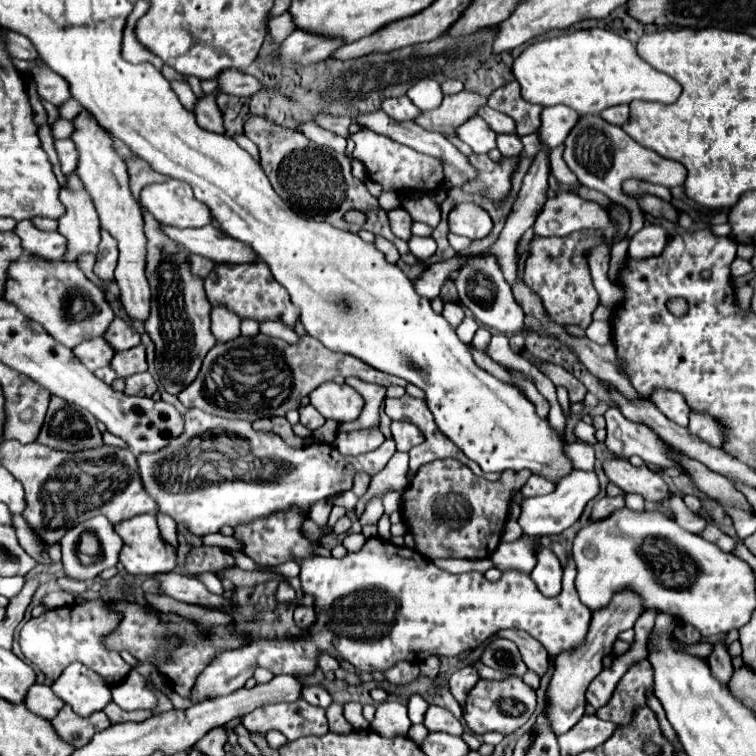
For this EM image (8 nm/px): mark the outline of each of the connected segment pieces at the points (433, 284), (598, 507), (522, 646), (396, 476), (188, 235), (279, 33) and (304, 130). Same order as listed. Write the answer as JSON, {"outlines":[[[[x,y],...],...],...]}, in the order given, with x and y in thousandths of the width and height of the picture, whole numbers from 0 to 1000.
{"outlines":[[[[599,339],[597,344],[589,347],[575,347],[567,349],[549,370],[546,370],[546,381],[554,384],[557,392],[562,394],[575,394],[581,392],[581,384],[586,378],[586,370],[594,365],[597,357],[607,357],[607,349],[612,349],[615,339]]],[[[800,656],[800,659],[790,661],[790,667],[784,669],[782,685],[784,685],[784,688],[798,688],[798,685],[808,683],[808,680],[811,680],[813,675],[819,675],[819,672],[827,672],[827,656],[816,656],[816,659]]],[[[665,833],[665,836],[660,836],[660,841],[679,847],[687,854],[687,862],[689,862],[697,884],[705,886],[713,897],[721,894],[721,889],[726,884],[726,865],[705,841],[700,841],[692,833]]],[[[522,598],[522,603],[512,611],[512,616],[507,619],[507,624],[501,624],[501,630],[496,630],[488,640],[485,653],[472,664],[470,680],[478,683],[483,667],[499,656],[501,651],[512,651],[517,646],[522,646],[525,651],[530,651],[538,643],[538,611],[541,611],[541,601],[533,598]]],[[[210,296],[210,302],[221,315],[245,328],[250,336],[263,336],[284,347],[337,347],[337,333],[332,333],[332,328],[316,323],[316,317],[306,317],[306,312],[295,312],[295,307],[279,296],[266,302],[229,302]]],[[[377,16],[377,19],[366,21],[366,24],[361,24],[356,29],[356,40],[358,40],[358,48],[361,48],[364,56],[374,56],[390,40],[390,32],[388,32],[385,19]]],[[[411,159],[396,164],[393,172],[396,172],[398,177],[403,177],[403,180],[406,180],[409,185],[414,185],[414,188],[419,188],[419,190],[425,190],[425,193],[443,196],[446,201],[454,201],[454,204],[456,204],[456,190],[459,190],[459,185],[456,185],[454,180],[440,177],[440,175],[435,175],[435,172],[430,172],[430,169],[419,167],[419,164],[411,161]]]]}

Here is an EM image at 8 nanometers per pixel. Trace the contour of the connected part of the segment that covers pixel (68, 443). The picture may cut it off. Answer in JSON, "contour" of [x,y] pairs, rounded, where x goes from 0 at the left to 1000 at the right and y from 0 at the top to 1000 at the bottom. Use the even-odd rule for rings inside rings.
{"contour":[[[67,524],[62,553],[49,582],[65,593],[86,598],[128,593],[136,587],[126,550],[120,550],[120,545],[110,545],[110,540],[99,534],[78,529],[75,524]]]}

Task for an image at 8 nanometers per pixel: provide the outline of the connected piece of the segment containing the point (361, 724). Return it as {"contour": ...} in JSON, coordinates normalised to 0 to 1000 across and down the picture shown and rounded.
{"contour":[[[459,929],[456,931],[456,950],[459,950],[459,955],[472,966],[472,963],[485,963],[488,960],[488,955],[480,950],[480,944],[478,944],[478,931],[475,929]]]}

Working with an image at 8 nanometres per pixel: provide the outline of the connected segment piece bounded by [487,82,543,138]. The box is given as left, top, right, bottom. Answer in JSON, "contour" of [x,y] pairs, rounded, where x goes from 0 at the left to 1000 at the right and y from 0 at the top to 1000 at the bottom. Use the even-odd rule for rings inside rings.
{"contour":[[[673,108],[673,111],[657,116],[655,122],[649,122],[649,127],[644,132],[644,140],[676,153],[681,159],[681,164],[684,164],[684,180],[687,183],[713,172],[718,140],[697,138],[689,130],[687,111],[681,111],[681,108]]]}

